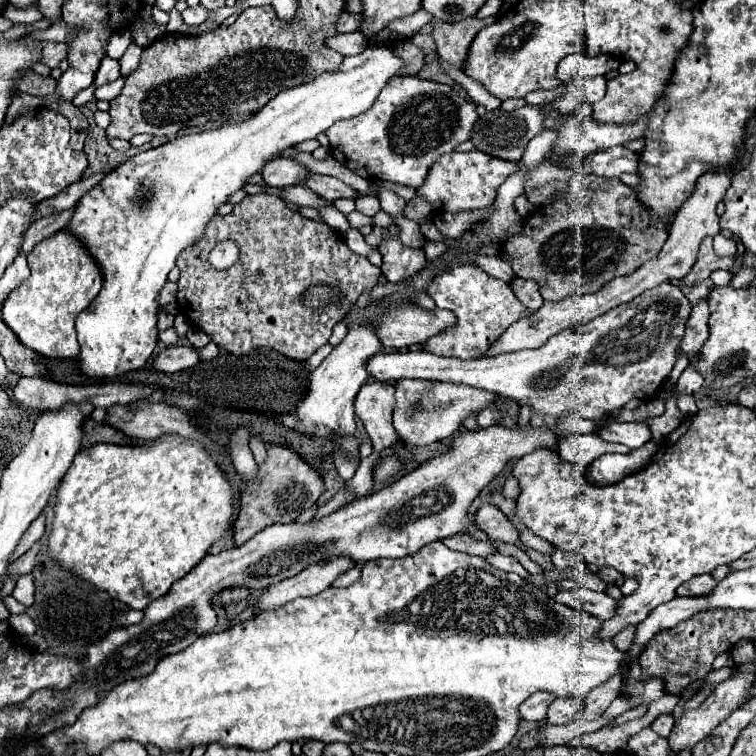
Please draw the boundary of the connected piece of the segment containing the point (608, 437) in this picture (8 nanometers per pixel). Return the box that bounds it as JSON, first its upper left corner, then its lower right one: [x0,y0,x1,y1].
[598,423,652,449]

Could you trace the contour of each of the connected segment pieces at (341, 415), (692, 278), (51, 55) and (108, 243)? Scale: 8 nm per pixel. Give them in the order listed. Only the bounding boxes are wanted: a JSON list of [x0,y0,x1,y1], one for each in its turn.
[[296,325,382,435],[682,237,734,285],[40,41,68,69],[64,45,404,379]]

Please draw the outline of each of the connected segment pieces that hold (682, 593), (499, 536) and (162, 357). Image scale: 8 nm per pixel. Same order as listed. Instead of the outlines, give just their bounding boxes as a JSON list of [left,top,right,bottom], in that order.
[[676,575,718,597],[476,505,520,545],[152,347,198,373]]

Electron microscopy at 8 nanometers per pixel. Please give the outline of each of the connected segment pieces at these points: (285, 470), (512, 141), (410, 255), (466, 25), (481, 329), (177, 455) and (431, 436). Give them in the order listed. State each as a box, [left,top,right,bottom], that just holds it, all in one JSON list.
[[234,445,324,545],[470,105,534,161],[378,225,428,281],[432,17,494,69],[422,265,526,359],[48,435,234,609],[394,379,494,447]]

